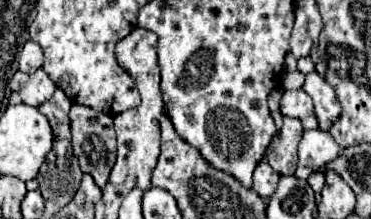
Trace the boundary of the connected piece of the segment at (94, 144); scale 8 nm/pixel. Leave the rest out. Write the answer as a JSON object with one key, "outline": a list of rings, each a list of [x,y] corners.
{"outline":[[[71,104],[69,110],[69,120],[71,120],[71,144],[73,144],[73,154],[79,160],[79,166],[83,172],[91,174],[95,184],[99,188],[105,186],[109,172],[115,164],[115,130],[113,130],[113,118],[105,112],[97,112],[89,106],[81,104]]]}

